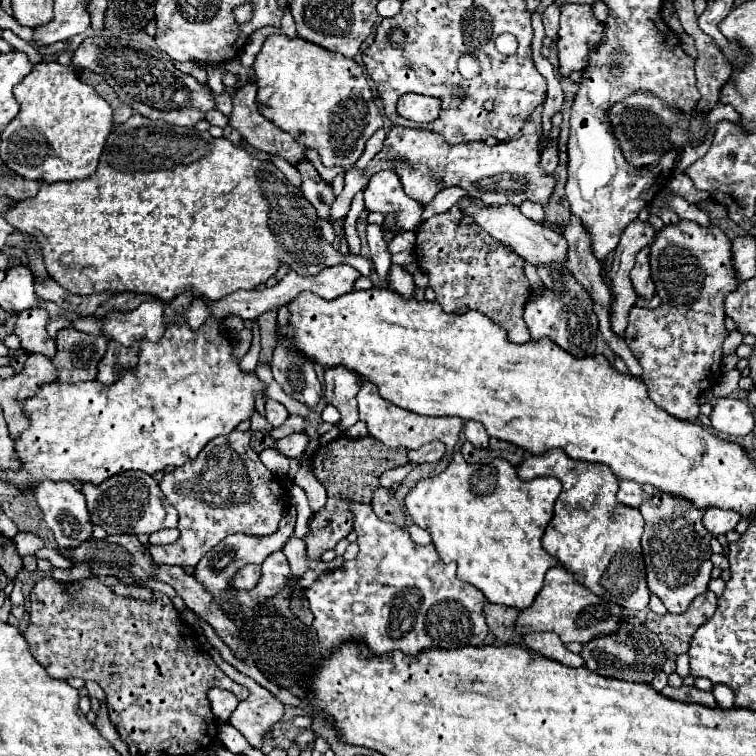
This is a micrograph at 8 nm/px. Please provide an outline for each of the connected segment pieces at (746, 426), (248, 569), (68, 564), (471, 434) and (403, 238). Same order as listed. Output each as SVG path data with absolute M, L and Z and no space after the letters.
M707 394L707 400L713 402L713 414L711 414L713 430L733 436L747 436L755 428L755 418L747 402L733 398L713 400L711 394Z
M247 564L241 570L237 570L237 574L229 580L229 584L235 588L241 588L241 590L251 590L253 586L257 586L259 576L261 576L259 564Z
M42 548L35 553L38 559L47 559L55 568L73 568L73 562L63 558L57 548Z
M467 420L463 428L465 428L465 438L467 438L475 448L487 448L487 446L489 446L489 436L487 436L485 428L481 426L481 422Z
M399 232L389 242L387 252L389 254L397 254L397 252L403 252L403 250L413 250L413 248L415 248L415 234L411 234L411 232Z

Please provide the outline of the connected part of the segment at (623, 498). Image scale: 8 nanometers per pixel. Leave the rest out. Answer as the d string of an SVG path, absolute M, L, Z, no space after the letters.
M621 480L619 484L619 492L617 492L617 500L625 506L631 508L639 508L641 502L649 500L655 494L655 488L649 484L639 484L639 482L631 482L631 480Z

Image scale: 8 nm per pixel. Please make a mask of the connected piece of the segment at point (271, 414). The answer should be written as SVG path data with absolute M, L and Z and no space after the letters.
M267 400L265 404L265 418L273 424L273 426L281 426L285 422L285 418L289 416L287 408L275 400Z

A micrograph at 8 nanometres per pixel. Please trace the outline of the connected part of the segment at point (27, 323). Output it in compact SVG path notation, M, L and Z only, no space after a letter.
M31 308L27 312L17 314L13 334L19 336L21 348L25 352L43 354L47 358L53 358L55 342L47 334L47 328L45 328L47 322L49 322L49 314L45 308Z

